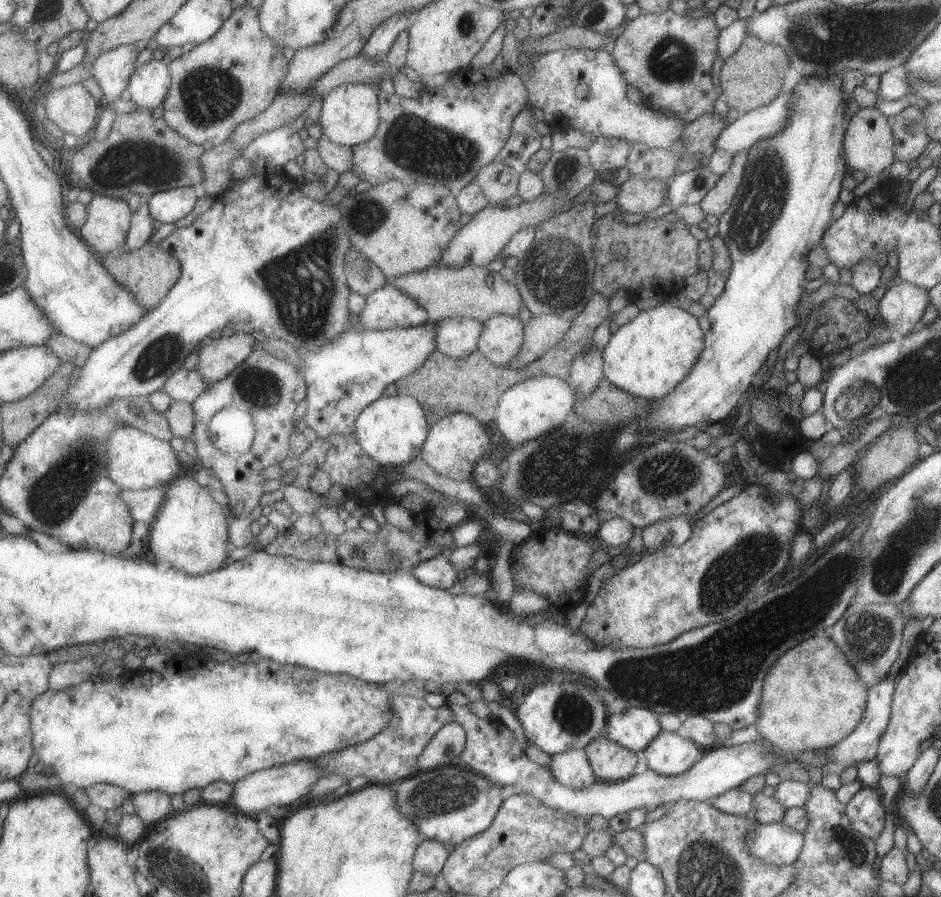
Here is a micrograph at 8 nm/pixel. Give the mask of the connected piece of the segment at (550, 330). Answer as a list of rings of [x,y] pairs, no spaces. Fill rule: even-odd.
[[[547,313],[546,316],[531,317],[525,324],[525,343],[521,352],[509,368],[521,370],[539,360],[567,336],[573,326],[572,320],[567,320],[557,313]]]

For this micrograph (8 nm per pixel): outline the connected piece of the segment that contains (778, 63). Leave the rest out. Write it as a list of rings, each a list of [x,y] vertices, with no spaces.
[[[746,35],[733,56],[723,59],[719,72],[719,95],[726,101],[728,108],[736,109],[739,114],[747,113],[769,104],[781,92],[788,68],[789,58],[781,46],[761,41],[757,36]]]

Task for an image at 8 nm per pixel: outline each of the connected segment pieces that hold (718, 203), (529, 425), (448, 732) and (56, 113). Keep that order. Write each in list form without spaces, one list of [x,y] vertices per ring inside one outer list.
[[[744,149],[733,155],[729,168],[701,200],[699,207],[703,213],[719,217],[729,207],[743,176],[743,168],[747,162],[748,150]]]
[[[544,375],[529,378],[504,393],[494,422],[509,447],[528,444],[529,440],[541,438],[569,420],[576,404],[575,394],[572,385],[559,377]]]
[[[445,724],[419,756],[419,770],[429,771],[460,763],[467,745],[467,734],[461,724]]]
[[[83,84],[57,88],[44,94],[45,117],[63,133],[84,140],[97,126],[102,107]]]

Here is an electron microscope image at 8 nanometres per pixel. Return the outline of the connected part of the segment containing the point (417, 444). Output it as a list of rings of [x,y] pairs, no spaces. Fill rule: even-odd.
[[[413,396],[379,398],[369,404],[357,418],[355,435],[362,449],[385,466],[404,466],[421,457],[428,440],[431,423],[421,402]]]

